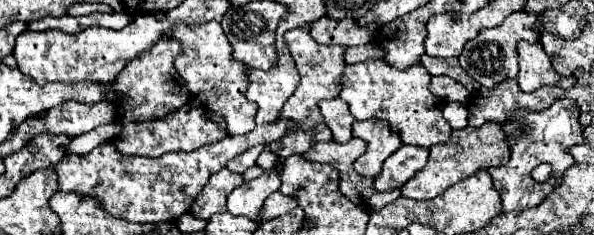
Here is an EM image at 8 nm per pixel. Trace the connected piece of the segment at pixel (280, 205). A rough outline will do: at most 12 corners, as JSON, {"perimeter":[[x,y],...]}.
{"perimeter":[[281,192],[264,202],[263,216],[277,218],[297,206],[295,196]]}

